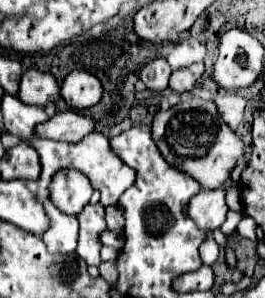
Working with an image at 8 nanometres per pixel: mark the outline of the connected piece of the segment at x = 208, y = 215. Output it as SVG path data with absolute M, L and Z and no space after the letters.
M200 189L188 203L188 215L194 219L200 231L210 233L218 229L228 213L228 205L224 201L224 189Z

